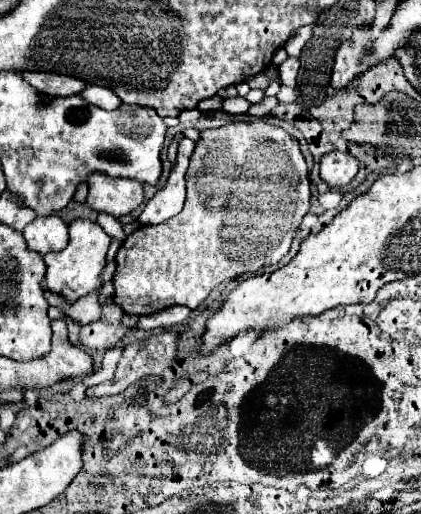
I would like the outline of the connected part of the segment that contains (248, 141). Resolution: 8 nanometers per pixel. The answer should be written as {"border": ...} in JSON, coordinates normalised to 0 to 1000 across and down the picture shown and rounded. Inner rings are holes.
{"border":[[[546,230],[546,237],[523,249],[480,253],[442,335],[442,370],[442,401],[423,420],[371,440],[333,440],[280,486],[280,521],[266,545],[276,560],[271,588],[299,611],[347,615],[418,591],[461,603],[523,549],[656,514],[684,494],[694,463],[713,444],[717,420],[736,409],[741,389],[732,323],[713,276],[670,245],[641,241],[627,230]]]}

